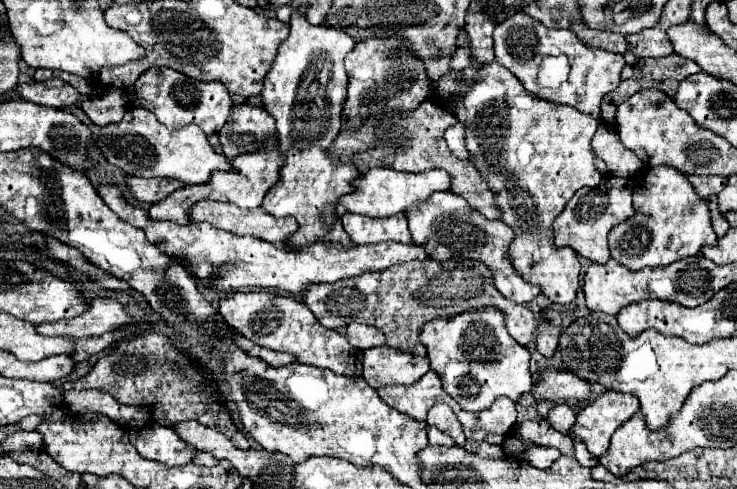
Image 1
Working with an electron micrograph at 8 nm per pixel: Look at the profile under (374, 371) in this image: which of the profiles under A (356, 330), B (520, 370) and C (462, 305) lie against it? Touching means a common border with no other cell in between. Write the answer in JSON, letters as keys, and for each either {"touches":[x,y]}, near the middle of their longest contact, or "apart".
{"A":{"touches":[373,346]},"B":{"touches":[429,361]},"C":{"touches":[405,351]}}

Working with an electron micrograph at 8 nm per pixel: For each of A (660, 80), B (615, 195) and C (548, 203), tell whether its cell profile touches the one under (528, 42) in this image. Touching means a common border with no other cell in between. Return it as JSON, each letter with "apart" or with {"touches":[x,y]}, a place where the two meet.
{"A":{"touches":[604,97]},"B":"apart","C":{"touches":[541,98]}}

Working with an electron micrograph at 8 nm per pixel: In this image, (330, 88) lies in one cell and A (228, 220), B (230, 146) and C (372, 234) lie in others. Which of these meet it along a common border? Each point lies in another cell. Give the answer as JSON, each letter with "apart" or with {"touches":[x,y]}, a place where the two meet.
{"A":{"touches":[282,217]},"B":{"touches":[272,116]},"C":{"touches":[345,230]}}

